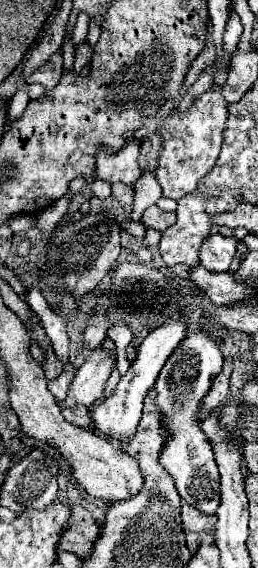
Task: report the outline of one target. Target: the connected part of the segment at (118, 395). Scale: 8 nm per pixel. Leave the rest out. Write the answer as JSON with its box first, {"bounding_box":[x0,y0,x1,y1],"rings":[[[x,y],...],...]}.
{"bounding_box":[91,313,189,441],"rings":[[[181,313],[179,319],[171,319],[167,323],[163,323],[161,327],[153,329],[139,345],[139,355],[137,359],[131,363],[127,375],[121,377],[117,389],[113,391],[113,395],[105,401],[101,401],[101,405],[97,405],[91,413],[91,419],[97,425],[97,431],[107,435],[113,441],[127,441],[131,439],[131,433],[135,433],[135,427],[139,423],[141,417],[141,409],[143,409],[143,399],[147,395],[147,391],[155,385],[159,371],[163,369],[165,361],[171,357],[173,349],[183,341],[183,337],[187,335],[187,321],[189,321],[189,313]]]}

